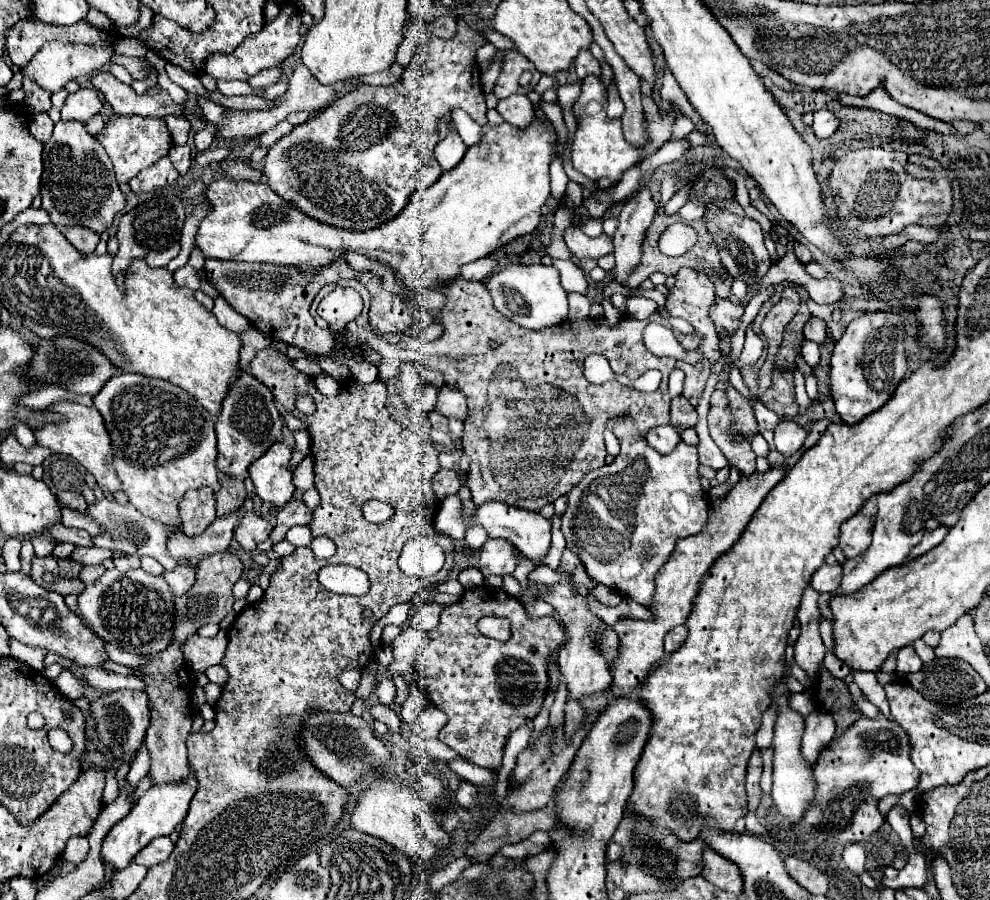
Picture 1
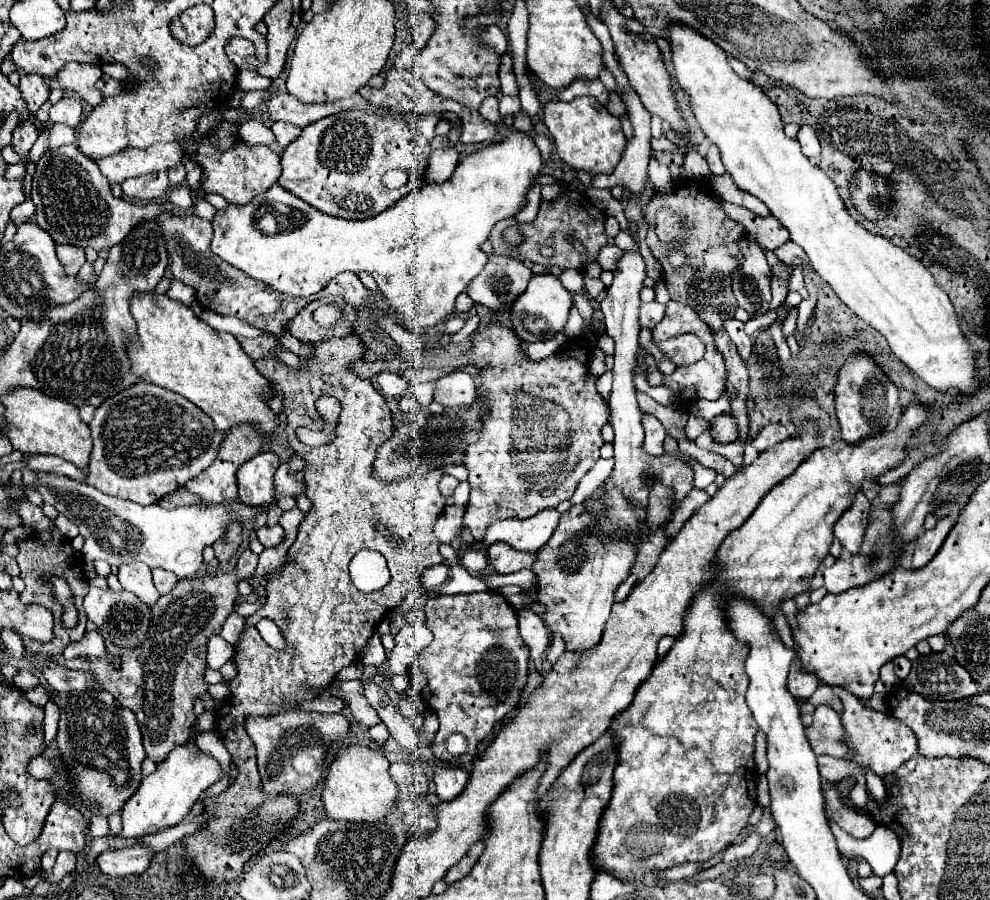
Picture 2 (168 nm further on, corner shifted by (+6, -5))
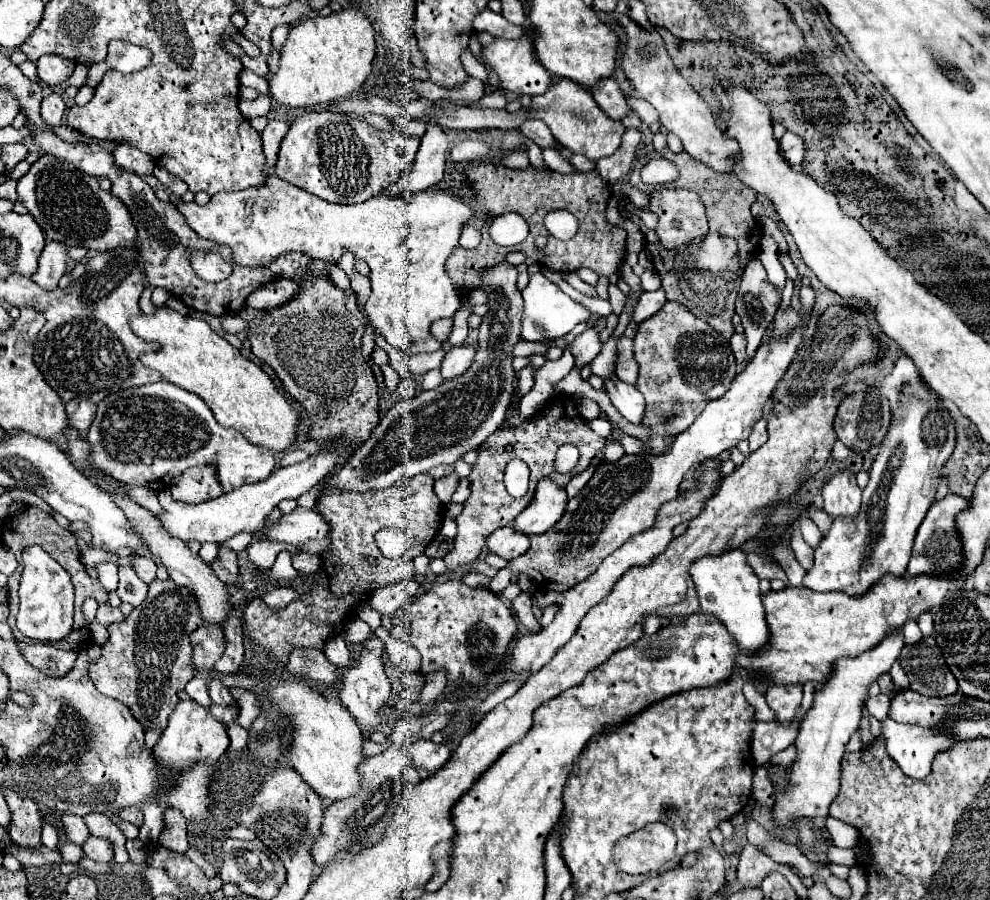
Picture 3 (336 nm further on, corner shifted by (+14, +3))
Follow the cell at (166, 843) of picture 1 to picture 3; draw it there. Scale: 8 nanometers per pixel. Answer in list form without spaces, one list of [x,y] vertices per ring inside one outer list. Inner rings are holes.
[[[90,835],[86,839],[86,843],[82,845],[86,857],[94,859],[94,861],[106,861],[106,863],[112,863],[112,847],[110,847],[110,841],[108,839],[102,839],[102,837],[94,837]]]

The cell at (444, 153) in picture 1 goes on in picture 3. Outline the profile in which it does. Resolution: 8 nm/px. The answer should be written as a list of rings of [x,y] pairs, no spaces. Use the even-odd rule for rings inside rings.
[[[428,125],[424,137],[420,139],[420,149],[416,153],[414,167],[406,178],[406,191],[420,193],[442,181],[446,165],[448,137],[440,125]]]

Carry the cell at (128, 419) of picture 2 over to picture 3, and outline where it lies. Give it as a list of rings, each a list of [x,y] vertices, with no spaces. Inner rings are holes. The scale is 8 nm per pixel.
[[[168,381],[132,387],[108,395],[100,405],[88,431],[94,463],[114,479],[162,491],[168,479],[184,469],[214,465],[224,493],[248,483],[264,481],[274,471],[274,455],[252,445],[240,431],[218,425],[210,407],[194,393]]]

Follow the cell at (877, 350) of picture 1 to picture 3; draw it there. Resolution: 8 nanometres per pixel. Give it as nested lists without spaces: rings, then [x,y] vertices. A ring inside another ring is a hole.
[[[866,389],[862,393],[850,393],[842,399],[836,419],[834,419],[834,431],[838,439],[852,451],[868,451],[874,445],[880,445],[890,425],[890,407],[888,399],[880,395],[876,389]]]

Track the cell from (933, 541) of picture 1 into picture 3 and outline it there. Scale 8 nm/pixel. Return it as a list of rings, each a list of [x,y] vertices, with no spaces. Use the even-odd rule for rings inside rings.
[[[946,495],[944,499],[932,503],[932,507],[928,509],[916,539],[914,539],[914,551],[912,551],[912,559],[908,563],[908,575],[944,575],[944,573],[954,573],[958,571],[958,567],[964,561],[962,555],[962,539],[956,527],[956,515],[960,511],[966,511],[970,507],[970,501],[960,497],[960,495]]]

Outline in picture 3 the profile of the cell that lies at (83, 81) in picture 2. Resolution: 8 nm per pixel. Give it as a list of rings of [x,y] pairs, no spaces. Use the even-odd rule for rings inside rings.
[[[42,55],[36,63],[38,69],[38,79],[50,87],[62,83],[68,79],[70,71],[72,71],[72,61],[68,61],[62,55]]]

